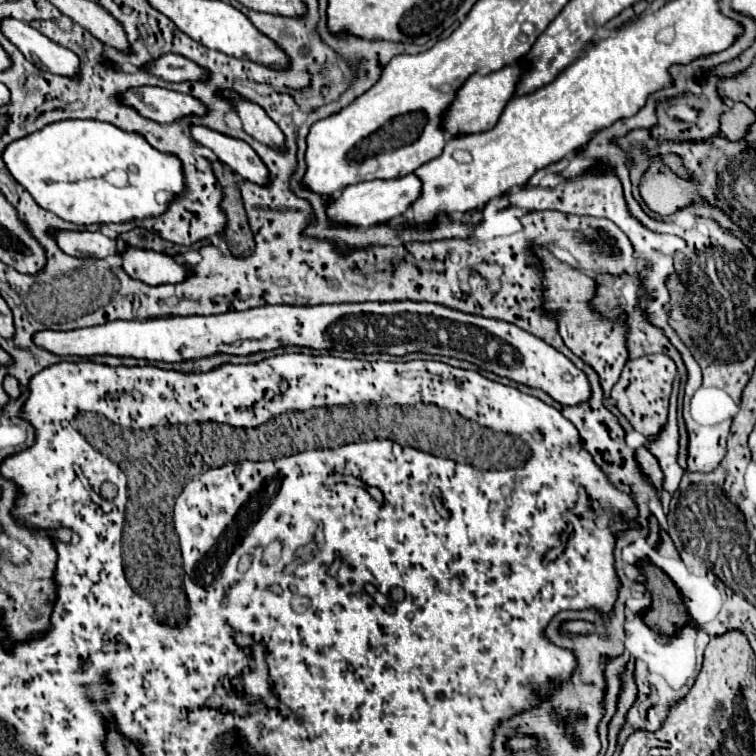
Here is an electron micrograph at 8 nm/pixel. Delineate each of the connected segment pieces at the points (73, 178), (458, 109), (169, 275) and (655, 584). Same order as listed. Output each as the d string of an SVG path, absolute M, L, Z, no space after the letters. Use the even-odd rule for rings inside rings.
M76 119L76 121L58 121L50 123L40 131L34 131L18 141L12 141L4 153L2 161L10 175L34 197L34 201L56 213L58 217L72 221L76 225L90 225L90 223L124 223L130 219L144 219L154 217L166 211L166 205L184 191L184 177L180 159L174 155L166 155L156 151L146 143L144 137L138 133L126 133L118 127L102 121L90 121L90 119ZM114 169L128 173L128 185L116 187L106 181L106 175Z
M514 63L490 75L480 75L480 73L470 75L464 81L464 85L456 91L454 99L450 101L448 109L444 111L440 119L440 123L444 123L444 131L450 135L472 135L472 133L488 131L488 127L494 127L496 119L500 117L500 111L506 107L506 103L514 95L514 87L520 73L522 73L522 65Z
M124 247L118 251L118 257L122 259L122 269L132 279L140 279L148 285L180 283L180 279L188 277L188 269L164 253Z
M642 563L640 573L644 575L646 579L644 585L652 597L650 607L642 613L642 621L656 633L662 635L674 633L678 627L682 627L688 621L686 607L676 595L674 583L668 579L664 571L660 571L652 563Z

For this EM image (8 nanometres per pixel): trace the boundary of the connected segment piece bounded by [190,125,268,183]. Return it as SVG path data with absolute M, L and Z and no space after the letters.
M190 125L190 135L200 145L212 149L214 155L224 165L228 165L232 171L236 171L244 179L254 181L254 183L268 181L268 171L266 171L264 163L260 163L260 157L254 153L254 149L246 141L224 135L206 125Z

